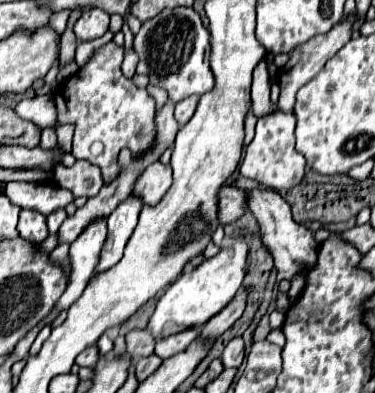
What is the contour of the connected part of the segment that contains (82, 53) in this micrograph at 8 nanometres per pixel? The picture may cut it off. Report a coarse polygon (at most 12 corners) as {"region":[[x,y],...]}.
{"region":[[113,32],[77,46],[75,62],[83,66],[83,62],[113,38]]}

